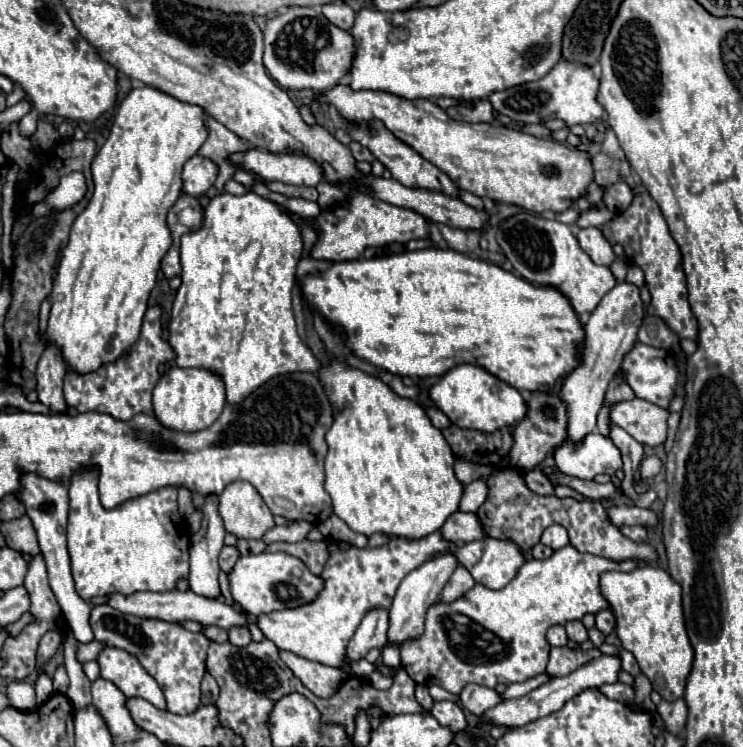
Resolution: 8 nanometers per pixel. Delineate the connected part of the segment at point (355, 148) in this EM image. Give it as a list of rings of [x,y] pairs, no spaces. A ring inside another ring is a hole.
[[[352,141],[352,143],[348,145],[348,149],[350,149],[350,153],[352,153],[352,157],[354,157],[356,161],[368,161],[368,163],[374,161],[374,155],[372,155],[366,147],[362,147],[360,143],[356,143],[356,141]]]

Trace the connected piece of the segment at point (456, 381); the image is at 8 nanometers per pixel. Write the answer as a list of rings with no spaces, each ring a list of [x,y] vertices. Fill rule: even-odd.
[[[478,365],[454,367],[430,389],[430,397],[454,425],[488,433],[500,427],[512,427],[520,423],[528,411],[528,405],[516,387],[500,381],[498,377],[494,377],[492,373]]]

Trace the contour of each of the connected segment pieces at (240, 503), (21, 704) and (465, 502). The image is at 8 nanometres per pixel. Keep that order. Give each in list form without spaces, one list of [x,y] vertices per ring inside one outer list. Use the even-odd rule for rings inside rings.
[[[234,481],[220,493],[220,515],[228,533],[240,539],[262,539],[274,527],[272,511],[248,481]]]
[[[10,681],[6,685],[6,697],[10,699],[10,705],[20,711],[32,711],[36,709],[36,693],[34,687],[26,681]]]
[[[472,481],[464,487],[464,495],[460,501],[460,509],[476,513],[478,507],[484,503],[484,497],[488,495],[488,487],[484,481]]]

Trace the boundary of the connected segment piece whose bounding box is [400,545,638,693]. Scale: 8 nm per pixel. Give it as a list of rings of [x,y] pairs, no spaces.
[[[566,545],[566,547],[558,549],[558,551],[554,551],[554,555],[552,555],[550,559],[542,559],[542,561],[530,559],[530,561],[526,561],[526,563],[520,567],[518,575],[516,575],[506,587],[502,587],[502,589],[488,589],[488,587],[484,587],[482,583],[476,583],[468,593],[464,593],[462,597],[458,597],[458,599],[452,601],[452,603],[442,603],[442,601],[434,603],[434,605],[426,611],[422,635],[420,635],[418,639],[408,639],[408,641],[402,643],[402,647],[400,647],[400,661],[402,661],[402,667],[404,667],[404,671],[406,671],[418,685],[440,685],[440,687],[444,687],[444,689],[450,691],[450,693],[460,693],[466,683],[478,683],[478,685],[486,685],[486,687],[496,687],[498,683],[506,683],[506,685],[510,685],[510,683],[522,683],[522,681],[526,681],[526,679],[530,679],[530,677],[540,675],[540,673],[546,671],[546,665],[548,665],[548,641],[544,641],[544,637],[546,637],[548,627],[552,627],[552,625],[566,625],[566,623],[572,621],[572,619],[582,619],[586,613],[598,613],[600,609],[608,609],[608,603],[606,603],[606,599],[604,599],[602,593],[600,593],[600,583],[598,583],[600,573],[612,571],[612,569],[618,569],[618,571],[632,571],[634,567],[638,567],[636,561],[620,561],[620,563],[618,563],[618,561],[610,561],[610,559],[596,557],[596,555],[590,555],[590,553],[580,553],[580,551],[576,551],[572,545]]]

